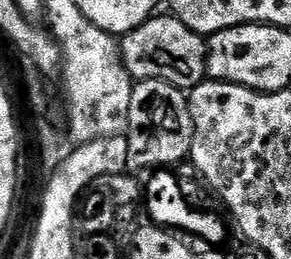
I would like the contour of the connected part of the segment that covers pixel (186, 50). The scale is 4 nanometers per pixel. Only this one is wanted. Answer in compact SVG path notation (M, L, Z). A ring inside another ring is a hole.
M153 16L120 42L121 56L134 80L162 80L185 92L208 78L208 44L205 35L194 32L171 16Z

